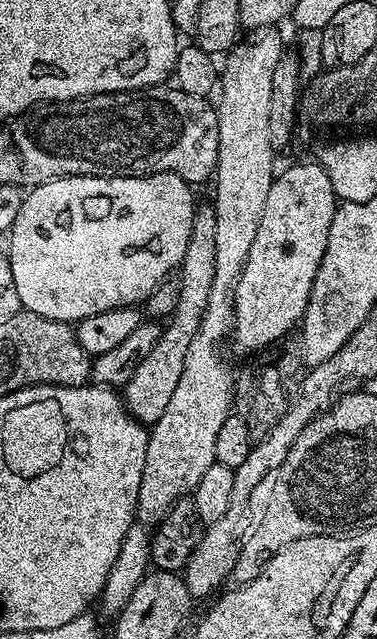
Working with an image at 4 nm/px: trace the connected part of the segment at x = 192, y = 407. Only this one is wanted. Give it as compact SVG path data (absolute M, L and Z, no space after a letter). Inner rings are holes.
M273 27L259 28L251 31L250 36L234 45L225 53L220 64L220 91L217 93L216 111L218 113L218 171L212 203L216 210L216 278L212 278L212 294L208 294L208 306L204 310L204 318L196 330L196 338L192 338L192 346L188 346L188 354L184 357L184 370L180 374L180 382L176 391L168 401L164 414L152 425L148 432L148 450L144 454L144 474L140 482L138 495L138 511L135 524L128 530L124 542L120 546L120 554L116 554L116 562L102 587L100 605L110 618L117 617L118 611L132 598L132 590L148 574L150 563L151 529L142 524L157 525L166 515L167 510L177 500L189 497L194 487L204 478L208 466L212 466L216 454L216 434L224 420L232 415L234 402L235 373L230 373L230 364L222 353L222 339L227 339L234 323L234 285L242 275L242 267L248 258L248 250L252 248L252 238L256 238L256 230L260 226L260 218L264 214L264 202L268 202L268 190L272 190L272 182L276 175L274 156L276 149L272 146L272 138L268 131L268 113L272 98L272 73L276 71L276 62L284 55L282 40Z

